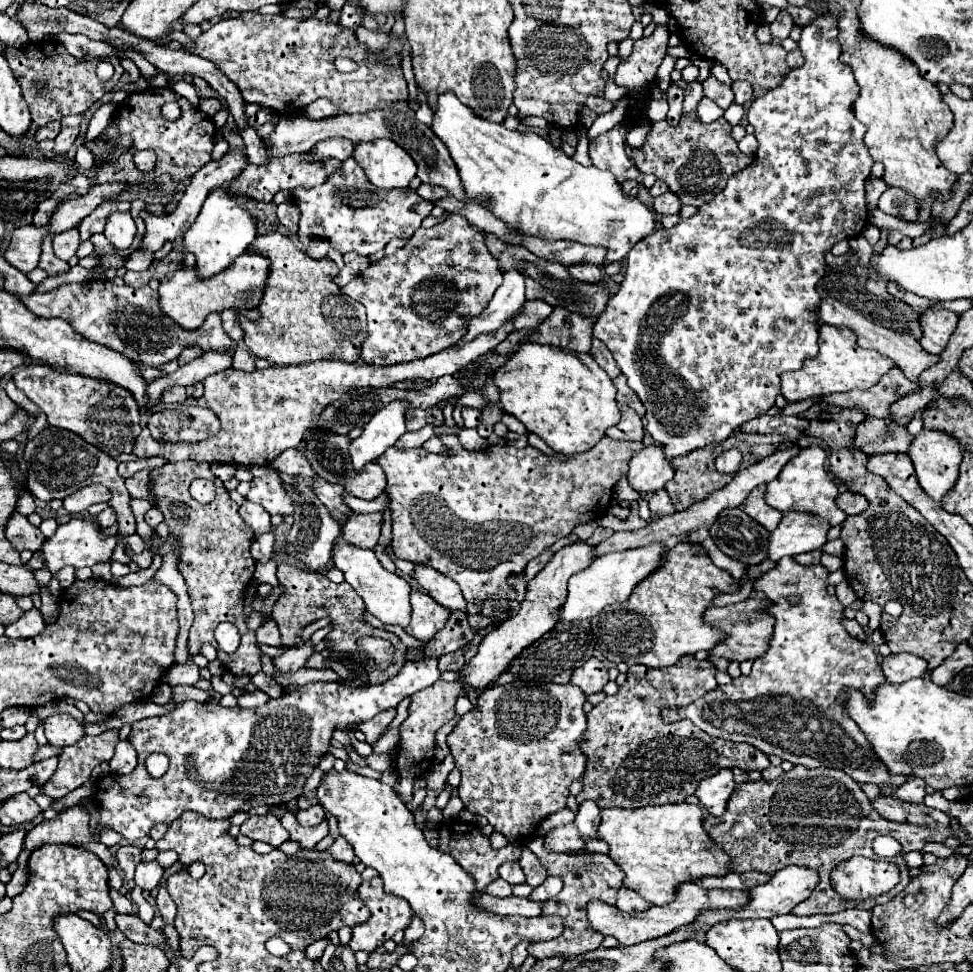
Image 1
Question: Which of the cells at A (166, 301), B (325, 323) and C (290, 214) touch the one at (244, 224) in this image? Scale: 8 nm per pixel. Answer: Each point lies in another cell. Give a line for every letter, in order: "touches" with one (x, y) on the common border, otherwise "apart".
A: touches (222, 270)
B: touches (252, 242)
C: apart

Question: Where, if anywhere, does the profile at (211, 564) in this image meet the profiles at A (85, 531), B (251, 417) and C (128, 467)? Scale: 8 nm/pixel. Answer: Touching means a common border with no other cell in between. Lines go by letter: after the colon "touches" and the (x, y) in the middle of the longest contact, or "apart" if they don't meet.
A: apart
B: touches (191, 460)
C: touches (160, 466)

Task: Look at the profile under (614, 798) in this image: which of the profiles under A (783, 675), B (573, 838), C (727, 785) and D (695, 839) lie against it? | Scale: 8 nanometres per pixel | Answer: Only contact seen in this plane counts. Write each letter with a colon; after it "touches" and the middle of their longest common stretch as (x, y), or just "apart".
A: touches (726, 740)
B: apart
C: touches (710, 776)
D: touches (643, 807)

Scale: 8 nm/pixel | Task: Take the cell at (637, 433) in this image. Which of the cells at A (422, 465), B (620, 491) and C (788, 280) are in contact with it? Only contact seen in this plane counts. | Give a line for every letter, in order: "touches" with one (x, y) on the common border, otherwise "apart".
A: touches (622, 440)
B: apart
C: touches (644, 424)

